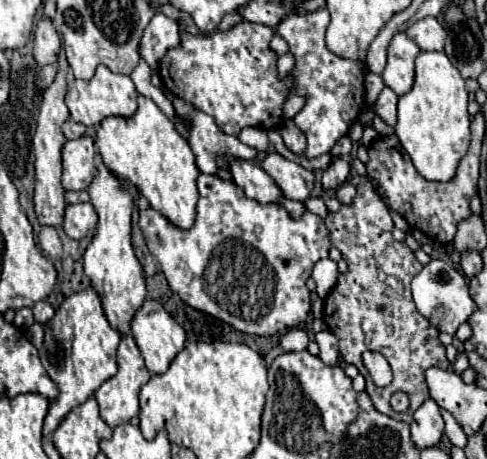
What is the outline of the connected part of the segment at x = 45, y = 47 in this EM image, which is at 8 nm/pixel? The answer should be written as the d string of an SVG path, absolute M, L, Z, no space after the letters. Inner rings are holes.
M42 18L34 32L34 60L38 60L38 66L44 68L48 64L56 64L56 56L60 52L60 38L48 18Z

